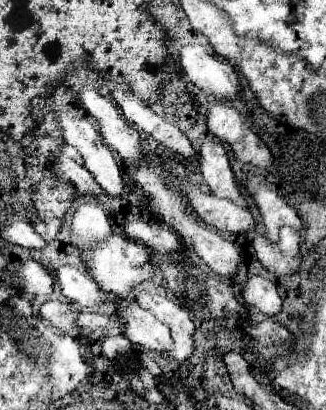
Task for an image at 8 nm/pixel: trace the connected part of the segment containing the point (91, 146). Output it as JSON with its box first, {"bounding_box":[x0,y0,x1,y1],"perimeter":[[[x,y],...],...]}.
{"bounding_box":[60,111,132,197],"perimeter":[[[64,111],[60,115],[60,125],[64,129],[64,141],[78,149],[84,159],[84,167],[88,167],[108,195],[124,197],[132,191],[132,187],[124,183],[112,151],[102,143],[100,133],[86,117],[76,117]]]}

